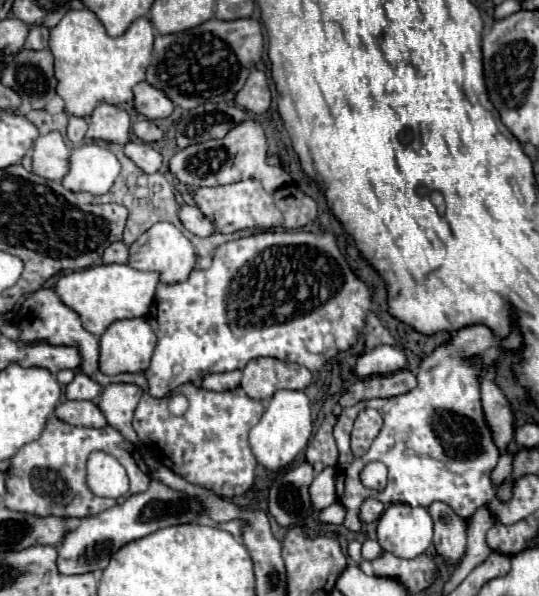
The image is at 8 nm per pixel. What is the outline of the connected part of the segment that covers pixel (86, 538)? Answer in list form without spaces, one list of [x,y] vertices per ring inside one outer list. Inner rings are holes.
[[[152,478],[150,488],[144,494],[130,496],[130,498],[126,498],[126,502],[116,504],[106,512],[82,518],[80,524],[66,534],[62,548],[58,548],[60,550],[60,570],[64,570],[64,574],[84,574],[88,570],[92,570],[92,572],[104,570],[108,566],[110,556],[114,552],[118,552],[122,546],[126,546],[134,540],[140,540],[140,538],[144,538],[160,528],[166,528],[166,526],[196,524],[198,516],[204,512],[206,512],[206,508],[198,498],[188,496],[180,490],[174,490],[166,484],[162,484],[160,480]]]

